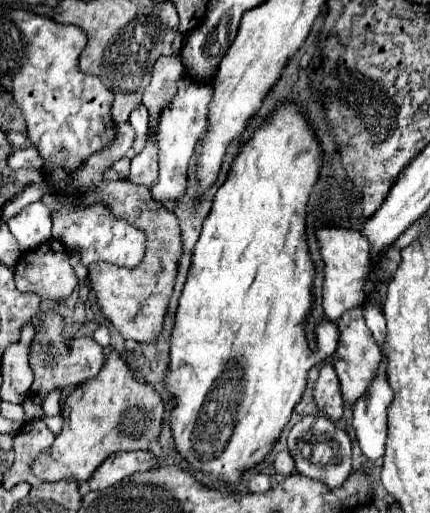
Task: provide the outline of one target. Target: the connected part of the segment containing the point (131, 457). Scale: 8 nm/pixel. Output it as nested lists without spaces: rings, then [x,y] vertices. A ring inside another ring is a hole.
[[[120,451],[116,455],[110,455],[94,473],[92,479],[88,481],[90,489],[106,489],[114,483],[118,483],[120,479],[124,479],[126,475],[138,473],[138,471],[146,471],[152,469],[157,463],[155,455],[150,451]],[[154,459],[154,461],[152,461]]]

